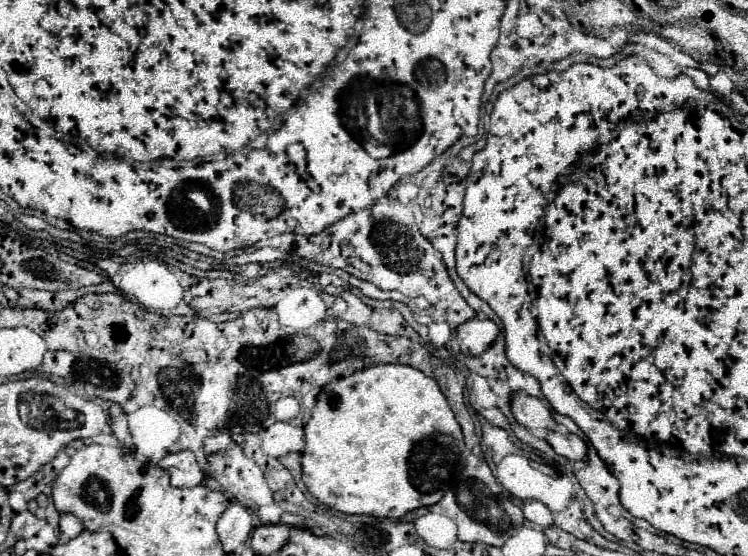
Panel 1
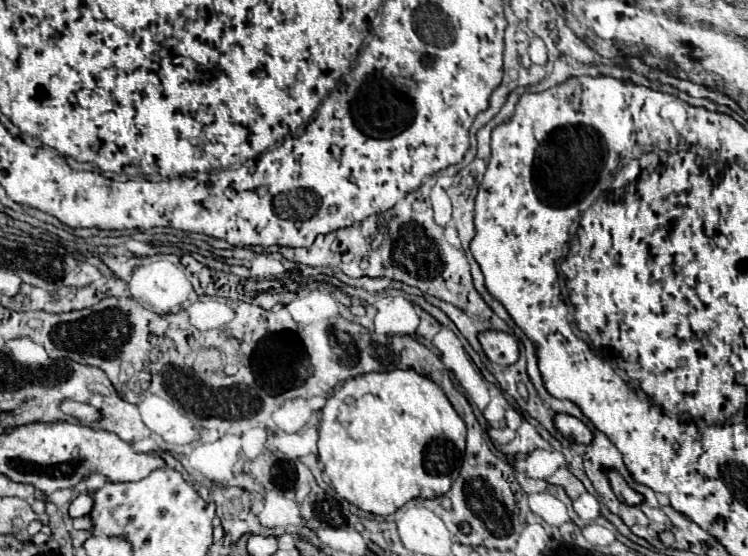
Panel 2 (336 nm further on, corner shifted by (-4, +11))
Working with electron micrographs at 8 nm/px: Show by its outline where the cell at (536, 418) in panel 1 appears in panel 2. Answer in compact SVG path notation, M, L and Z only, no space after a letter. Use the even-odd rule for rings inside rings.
M556 414L554 416L554 426L556 430L570 442L580 442L580 444L590 444L592 440L592 432L588 430L588 426L568 414Z

